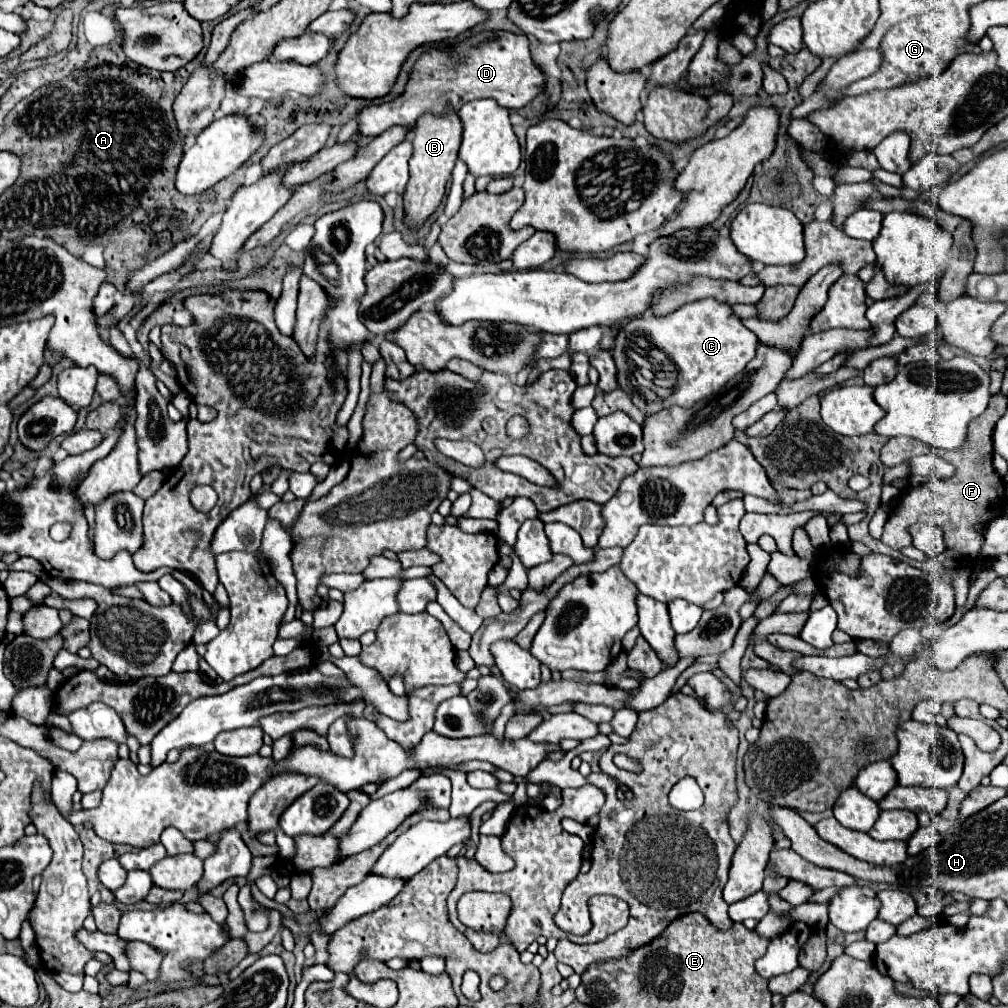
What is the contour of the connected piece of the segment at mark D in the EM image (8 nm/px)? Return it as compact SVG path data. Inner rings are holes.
M480 32L470 40L464 40L450 52L430 50L414 66L414 74L406 86L406 92L392 102L370 104L358 112L358 134L380 136L392 126L404 126L412 130L418 118L426 112L438 116L440 108L450 106L454 112L462 104L492 98L500 106L514 110L528 104L544 90L544 74L530 58L530 44L526 36L512 32ZM456 62L456 64L454 64Z

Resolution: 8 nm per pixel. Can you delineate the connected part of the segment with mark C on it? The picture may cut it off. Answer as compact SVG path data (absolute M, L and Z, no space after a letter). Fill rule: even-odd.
M718 300L690 302L662 318L654 318L654 316L640 318L640 334L646 336L654 348L658 348L666 356L670 356L670 360L678 368L678 380L676 380L674 392L660 402L646 402L646 400L642 400L640 394L632 392L632 388L628 384L630 370L628 370L628 358L624 354L626 350L622 348L622 350L614 352L614 358L618 362L618 384L624 392L630 394L632 402L644 414L660 412L660 410L664 410L664 406L668 408L672 404L690 408L698 400L718 392L728 380L732 380L738 372L744 370L744 366L756 356L756 346L758 346L756 334L750 332L748 328L744 328L742 320L732 312L732 308L728 304L720 304Z

